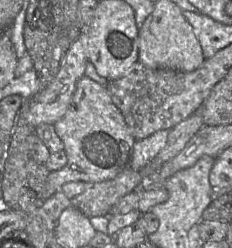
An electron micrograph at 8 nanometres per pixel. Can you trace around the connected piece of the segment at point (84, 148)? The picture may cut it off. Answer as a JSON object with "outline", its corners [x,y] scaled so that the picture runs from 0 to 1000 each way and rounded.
{"outline":[[[362,302],[336,323],[297,431],[276,468],[233,500],[233,516],[276,581],[289,657],[254,685],[216,690],[190,786],[168,794],[177,810],[263,770],[280,738],[483,722],[556,669],[586,560],[526,456],[487,415],[457,347],[384,310]]]}

